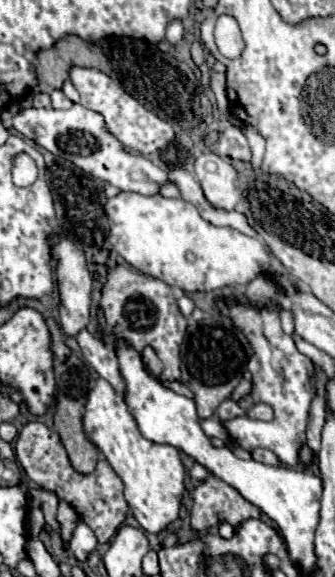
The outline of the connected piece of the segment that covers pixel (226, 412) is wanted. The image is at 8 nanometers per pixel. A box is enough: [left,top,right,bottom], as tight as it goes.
[217,399,243,421]

